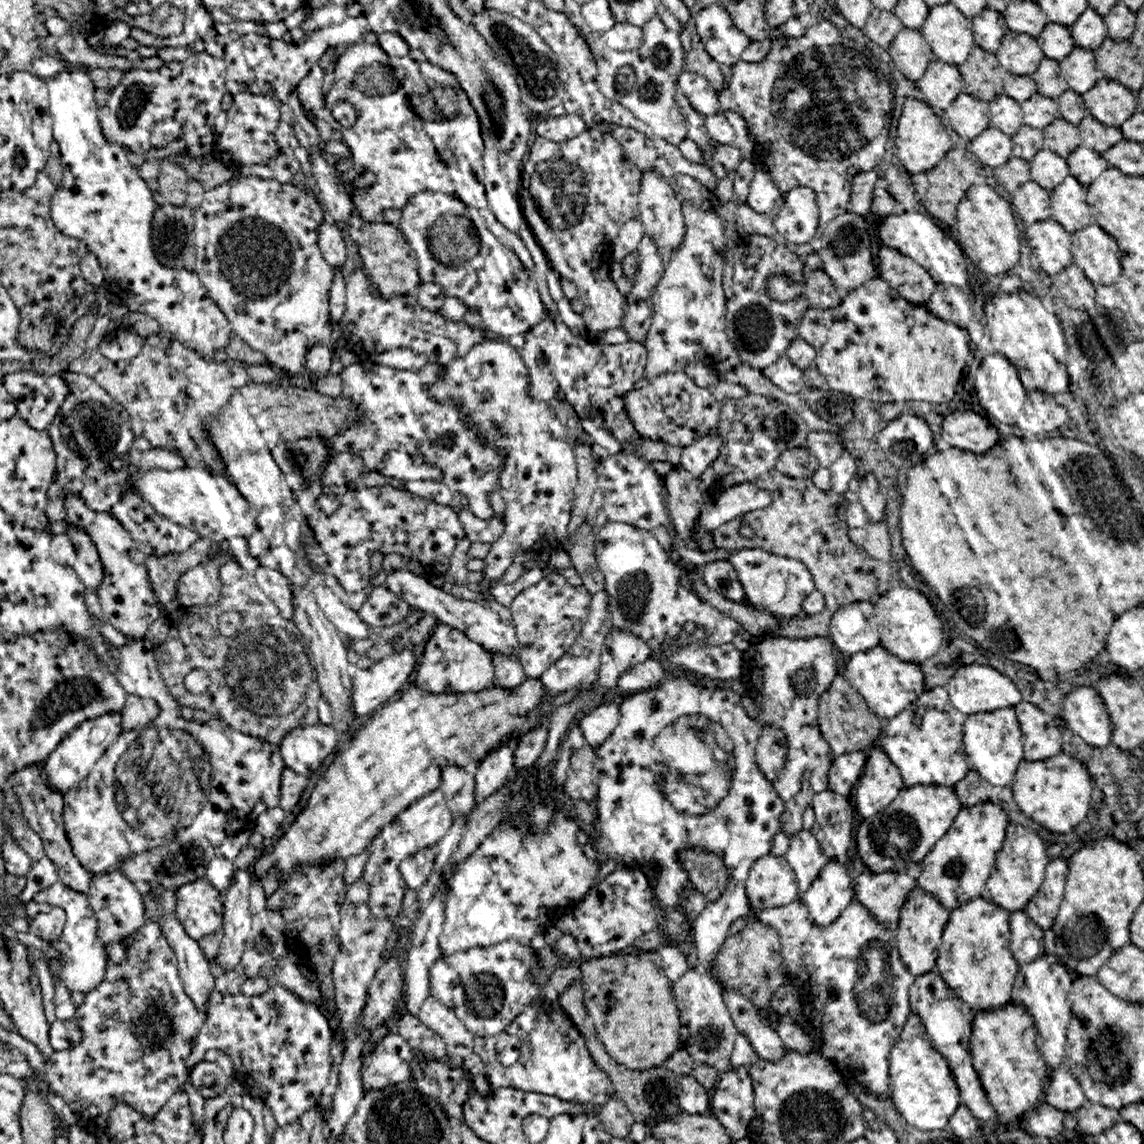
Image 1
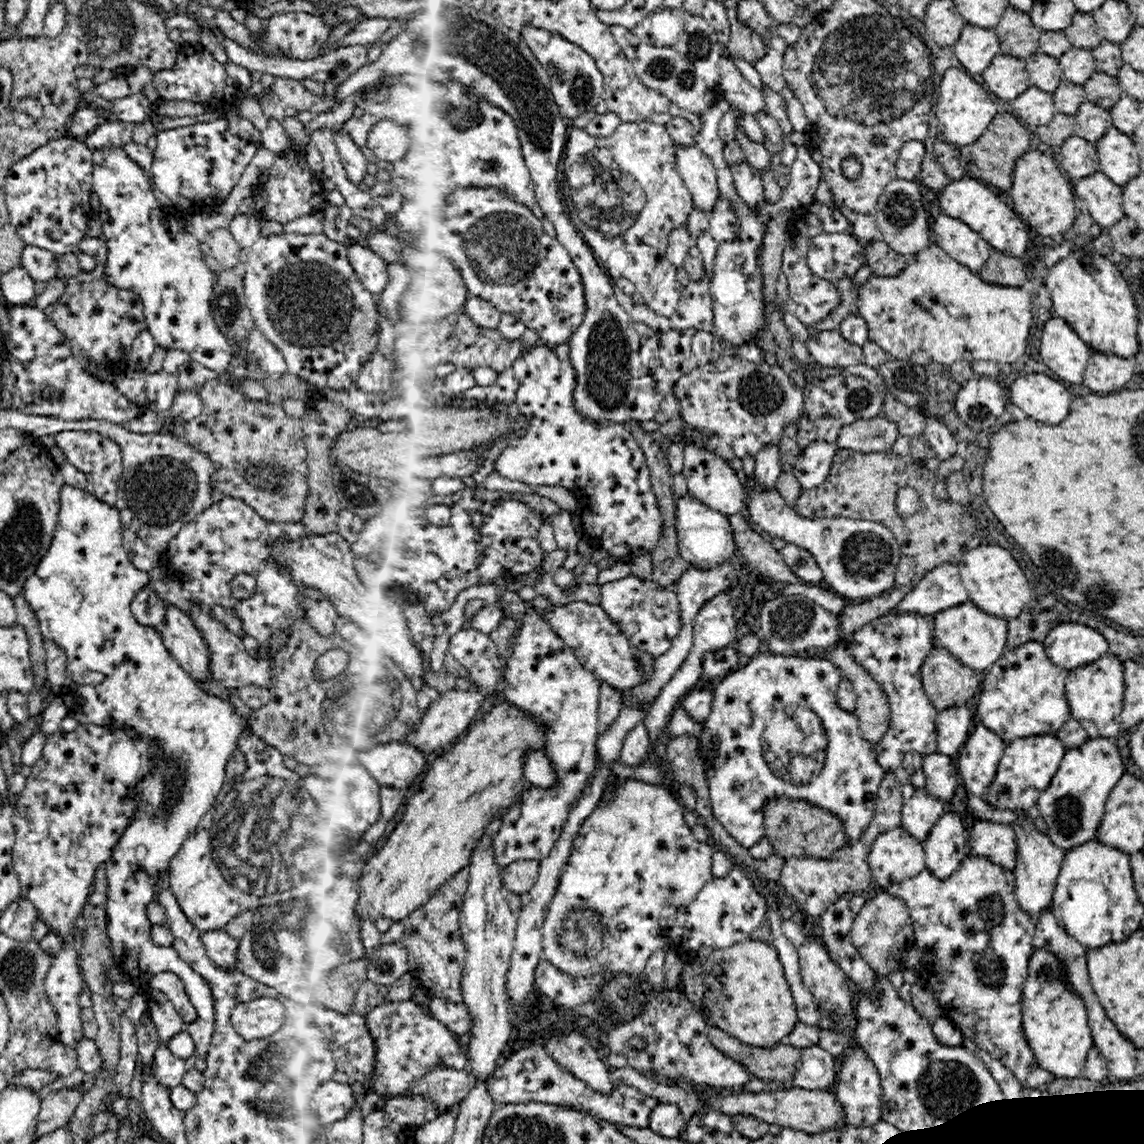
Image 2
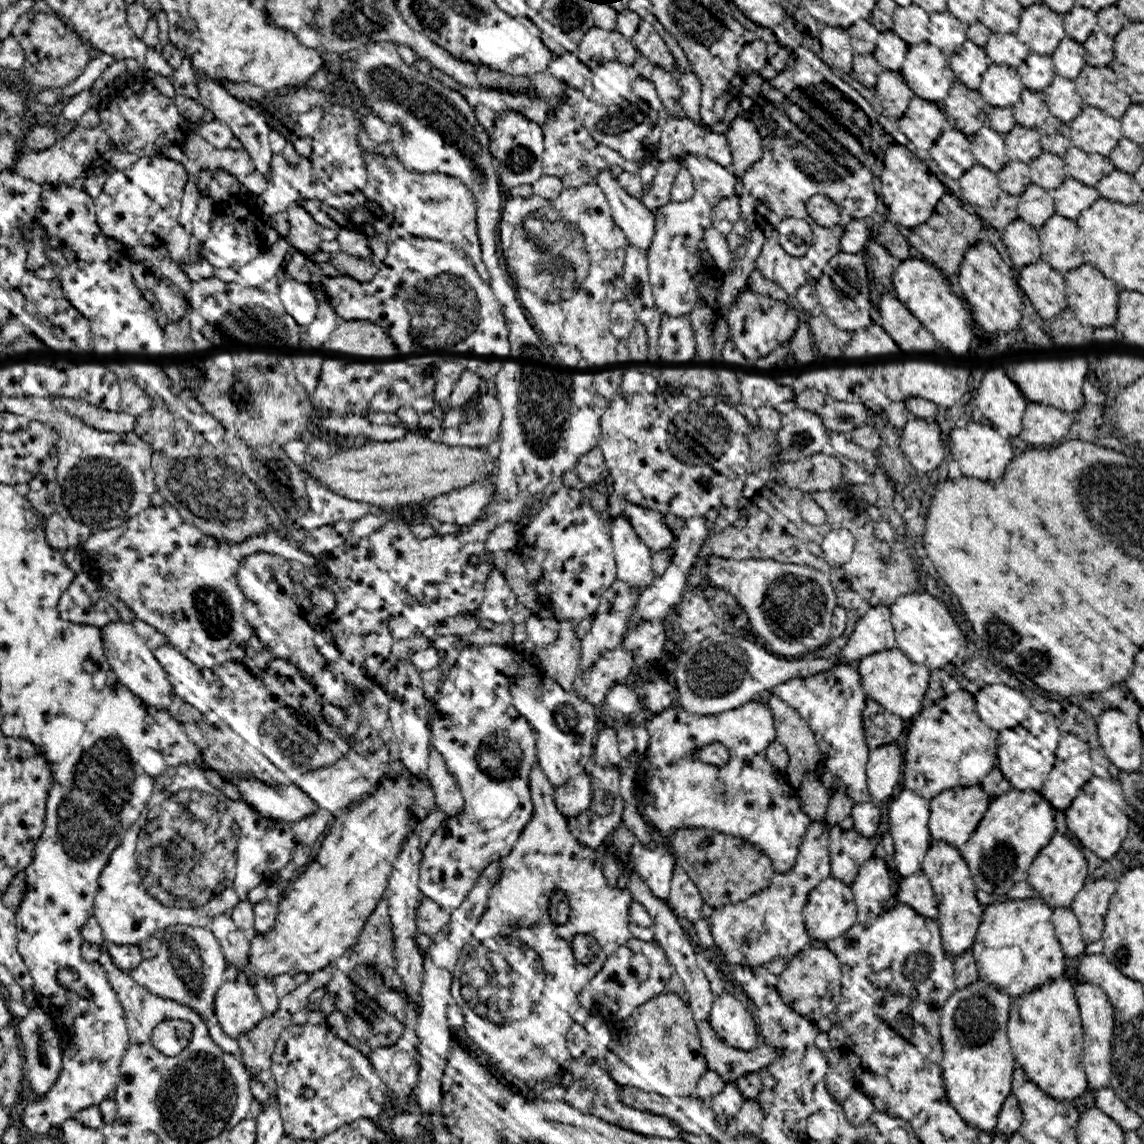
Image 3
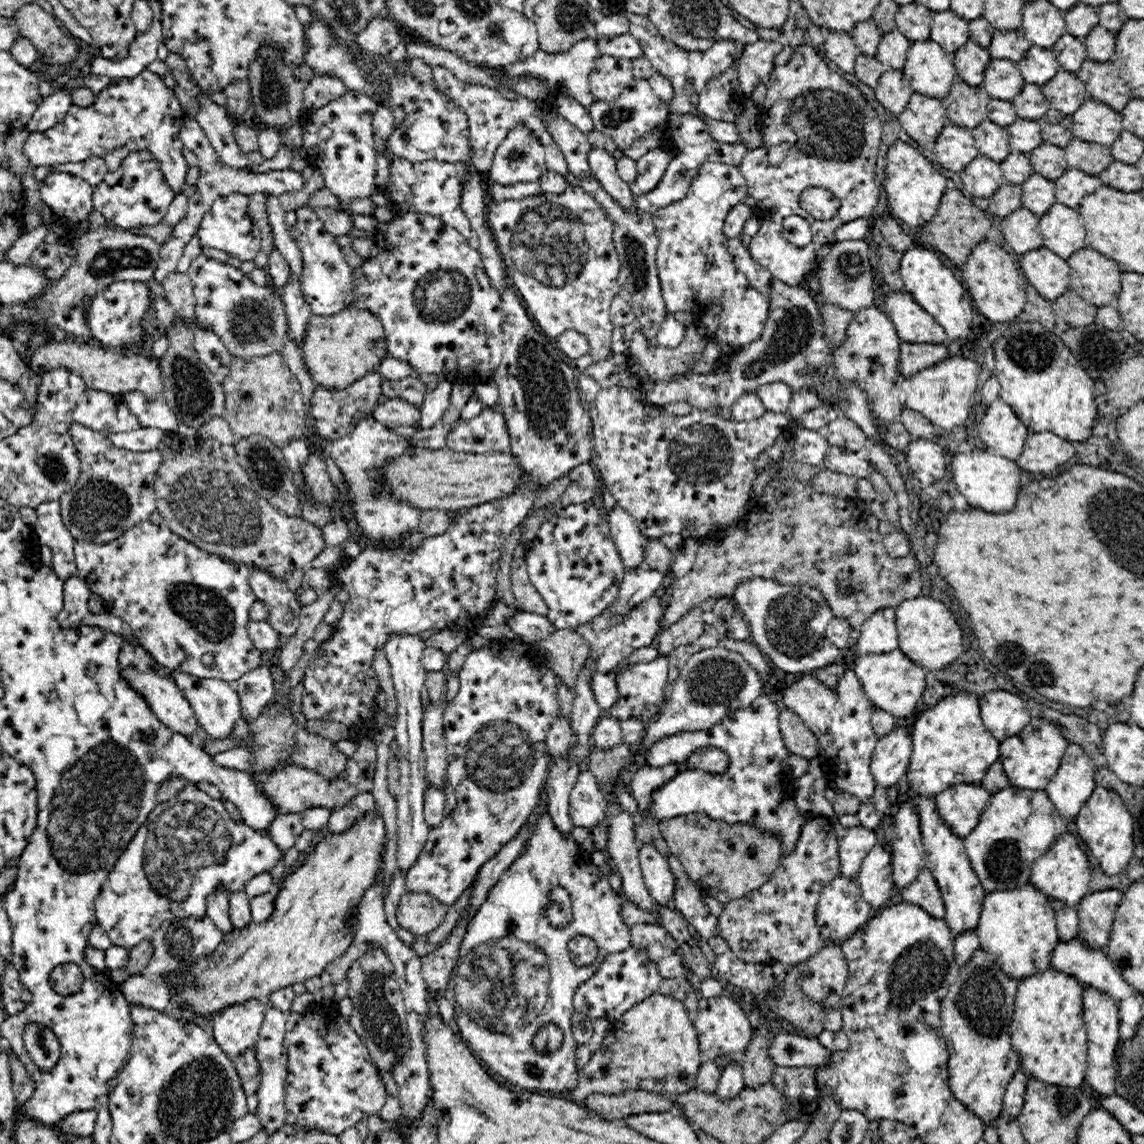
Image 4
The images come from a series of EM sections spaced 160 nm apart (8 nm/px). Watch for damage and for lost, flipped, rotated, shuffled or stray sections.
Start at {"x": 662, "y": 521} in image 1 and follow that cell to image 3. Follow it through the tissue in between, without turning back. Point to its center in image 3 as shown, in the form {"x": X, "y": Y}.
{"x": 653, "y": 530}

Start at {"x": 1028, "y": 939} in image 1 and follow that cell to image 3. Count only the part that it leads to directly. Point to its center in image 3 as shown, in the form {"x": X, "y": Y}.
{"x": 1067, "y": 926}

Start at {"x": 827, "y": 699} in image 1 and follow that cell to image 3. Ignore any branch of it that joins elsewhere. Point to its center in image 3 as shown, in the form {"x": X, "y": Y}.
{"x": 881, "y": 727}

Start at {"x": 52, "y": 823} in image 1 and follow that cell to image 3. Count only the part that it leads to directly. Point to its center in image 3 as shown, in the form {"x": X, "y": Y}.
{"x": 169, "y": 1109}

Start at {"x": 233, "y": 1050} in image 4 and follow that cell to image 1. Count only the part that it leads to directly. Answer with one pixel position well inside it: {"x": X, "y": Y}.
{"x": 199, "y": 907}

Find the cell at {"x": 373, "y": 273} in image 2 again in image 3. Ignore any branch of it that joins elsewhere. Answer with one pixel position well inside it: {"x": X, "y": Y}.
{"x": 297, "y": 298}

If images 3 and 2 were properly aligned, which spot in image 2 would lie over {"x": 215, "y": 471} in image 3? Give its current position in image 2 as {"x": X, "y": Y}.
{"x": 279, "y": 463}

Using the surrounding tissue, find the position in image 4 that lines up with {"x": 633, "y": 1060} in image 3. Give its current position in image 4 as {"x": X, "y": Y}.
{"x": 633, "y": 1062}

